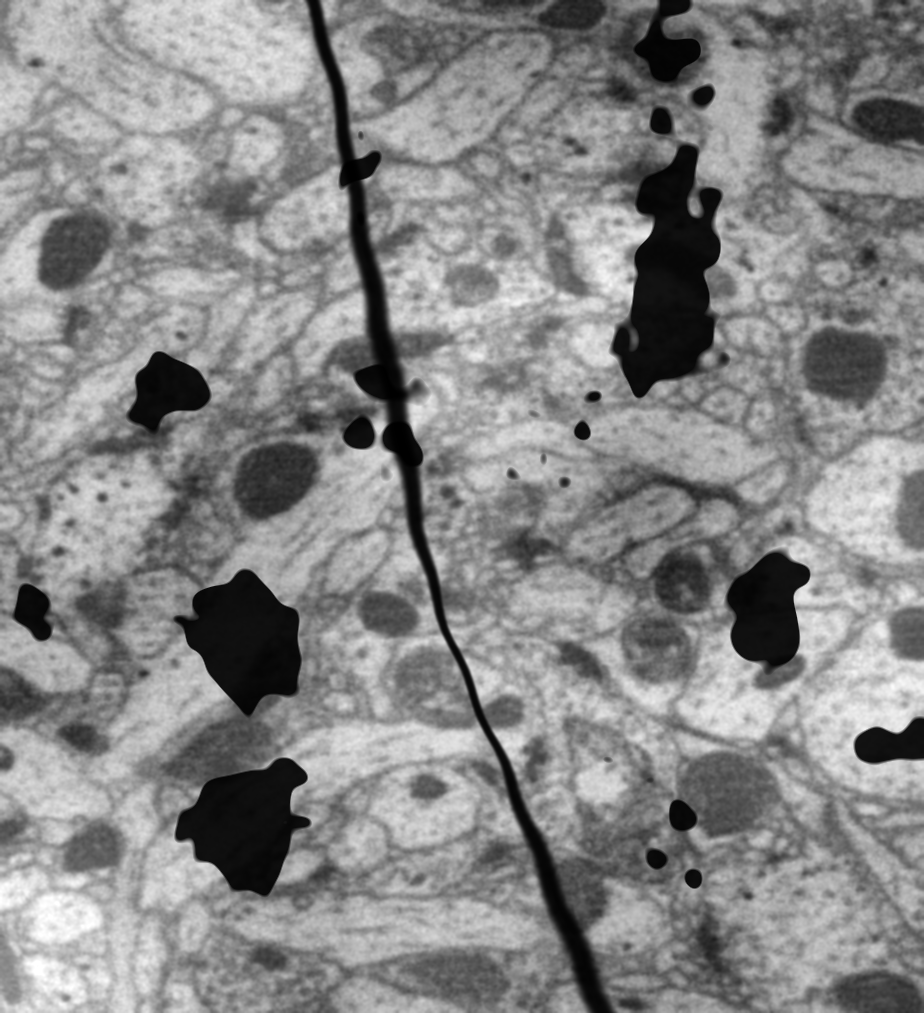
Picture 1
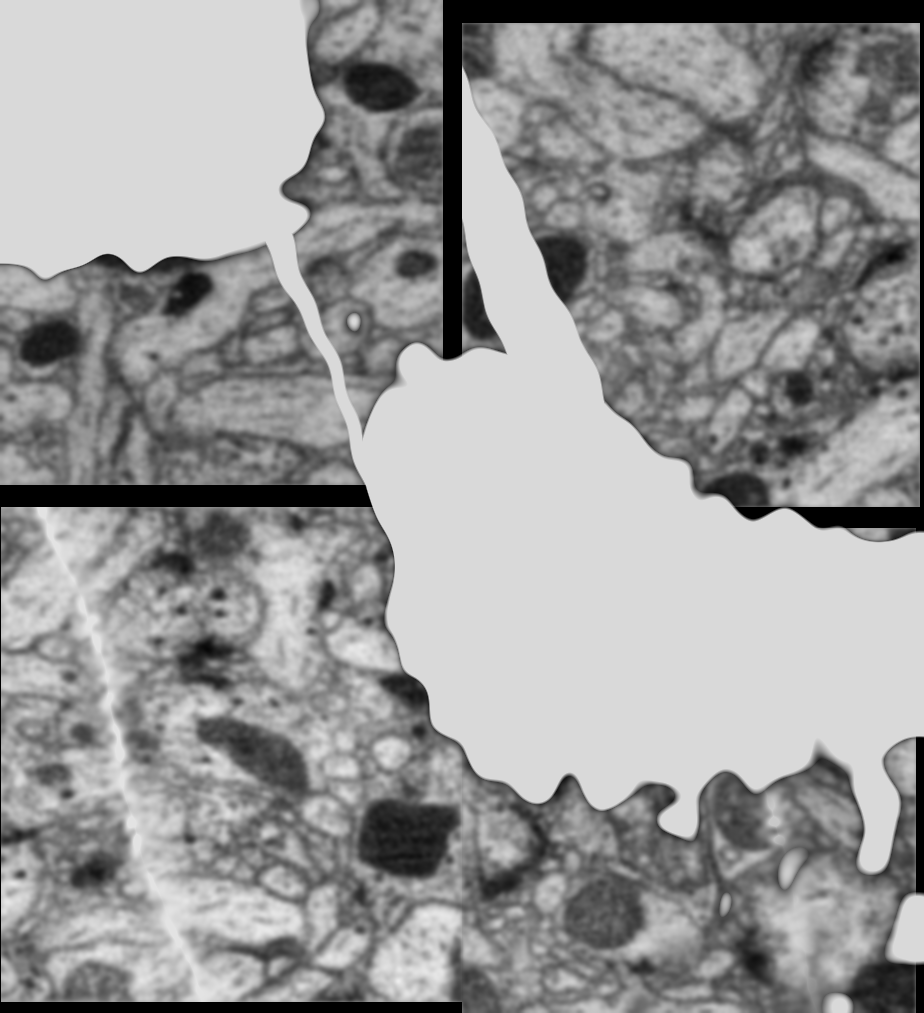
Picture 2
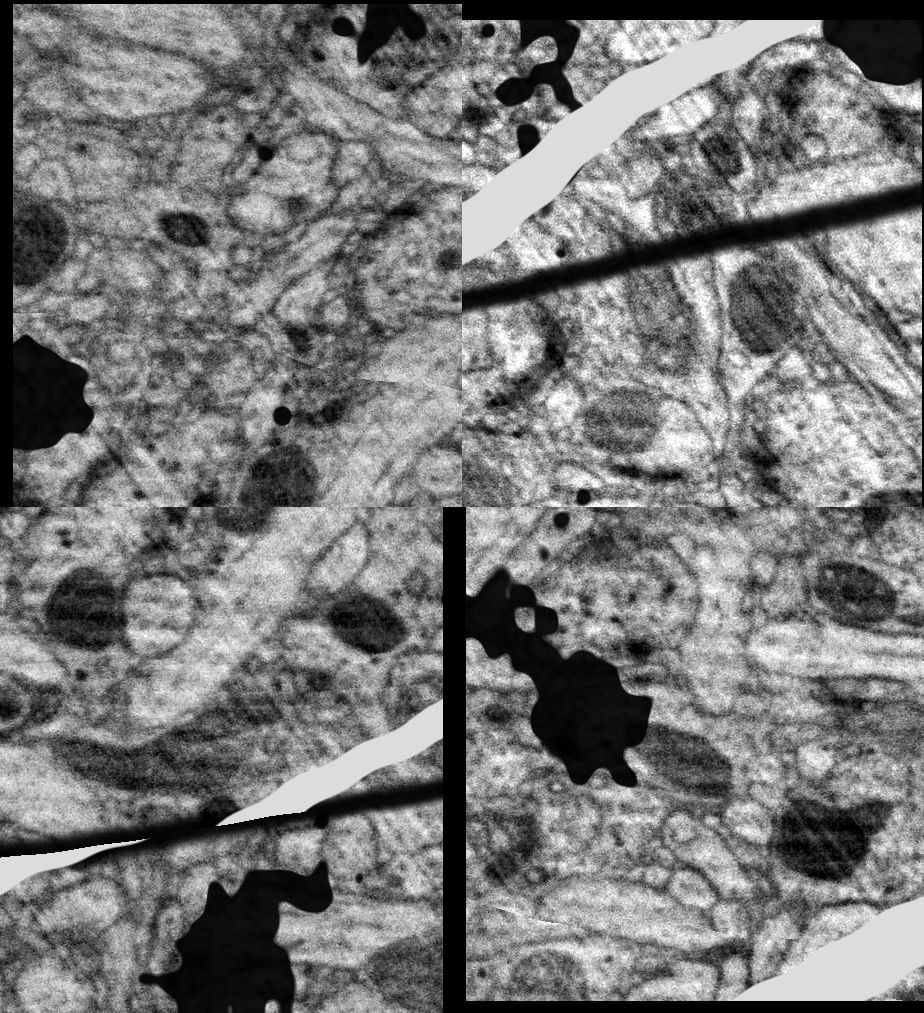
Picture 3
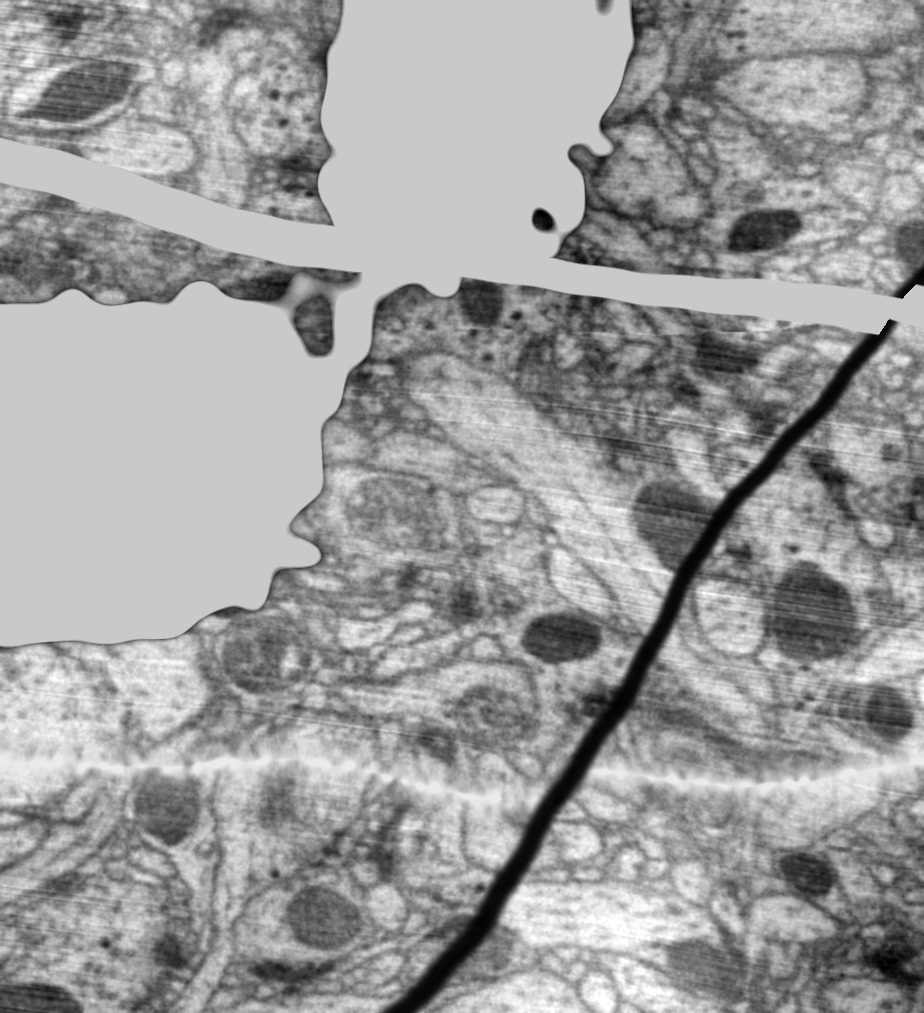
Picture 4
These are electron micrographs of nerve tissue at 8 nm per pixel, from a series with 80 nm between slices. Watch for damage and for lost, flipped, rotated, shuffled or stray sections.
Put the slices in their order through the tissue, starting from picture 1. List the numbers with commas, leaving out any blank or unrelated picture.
1, 2, 3, 4

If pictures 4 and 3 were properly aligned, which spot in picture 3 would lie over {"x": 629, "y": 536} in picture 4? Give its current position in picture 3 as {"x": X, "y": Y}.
{"x": 320, "y": 505}

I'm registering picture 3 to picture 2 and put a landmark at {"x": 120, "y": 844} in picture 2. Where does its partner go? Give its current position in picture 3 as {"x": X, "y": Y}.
{"x": 527, "y": 832}

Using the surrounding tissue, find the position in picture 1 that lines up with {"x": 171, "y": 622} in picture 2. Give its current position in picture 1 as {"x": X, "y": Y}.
{"x": 608, "y": 146}

